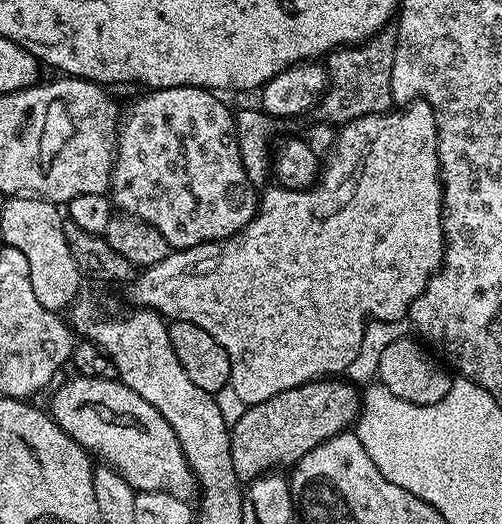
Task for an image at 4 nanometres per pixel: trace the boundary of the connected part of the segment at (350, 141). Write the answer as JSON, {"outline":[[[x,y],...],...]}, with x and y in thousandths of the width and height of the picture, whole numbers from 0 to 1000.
{"outline":[[[819,193],[815,200],[803,202],[801,212],[775,212],[769,216],[747,216],[745,219],[729,219],[715,223],[703,231],[675,240],[669,256],[669,275],[665,290],[643,309],[637,344],[618,361],[570,361],[564,357],[548,357],[550,361],[528,359],[516,370],[514,389],[510,393],[510,412],[504,414],[498,427],[488,437],[480,437],[476,445],[468,445],[462,452],[450,452],[444,460],[404,460],[398,468],[388,468],[376,475],[353,475],[337,481],[331,494],[323,494],[323,502],[307,502],[299,511],[285,515],[261,538],[263,567],[273,584],[281,590],[307,590],[321,605],[337,615],[345,613],[376,613],[386,616],[386,624],[402,624],[402,632],[410,632],[434,655],[434,662],[442,662],[442,670],[450,670],[450,677],[458,685],[458,735],[474,750],[476,760],[488,773],[512,773],[530,761],[546,761],[546,754],[554,754],[562,746],[570,746],[578,739],[594,739],[606,735],[612,727],[627,727],[631,723],[651,721],[655,716],[677,716],[683,704],[693,704],[709,689],[709,679],[717,674],[717,664],[725,658],[725,626],[733,620],[733,611],[743,605],[749,613],[789,613],[795,605],[801,609],[813,605],[813,590],[825,578],[825,571],[833,571],[833,563],[841,559],[849,548],[849,540],[863,529],[876,511],[876,500],[884,496],[884,357],[876,349],[876,305],[873,303],[873,273],[869,271],[869,221],[857,204],[857,197],[847,193]]]}

